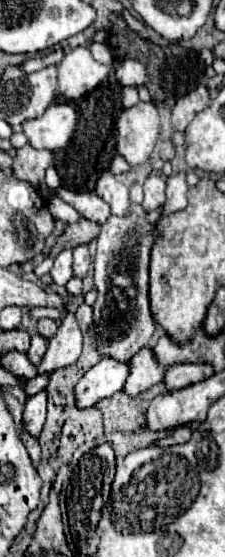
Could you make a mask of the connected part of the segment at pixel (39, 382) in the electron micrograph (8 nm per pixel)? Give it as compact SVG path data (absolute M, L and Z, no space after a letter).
M48 373L46 375L36 375L34 379L30 379L30 381L26 381L26 385L24 385L24 393L28 395L28 397L32 397L32 395L36 395L36 393L40 393L40 391L44 391L46 389L46 385L48 385Z

